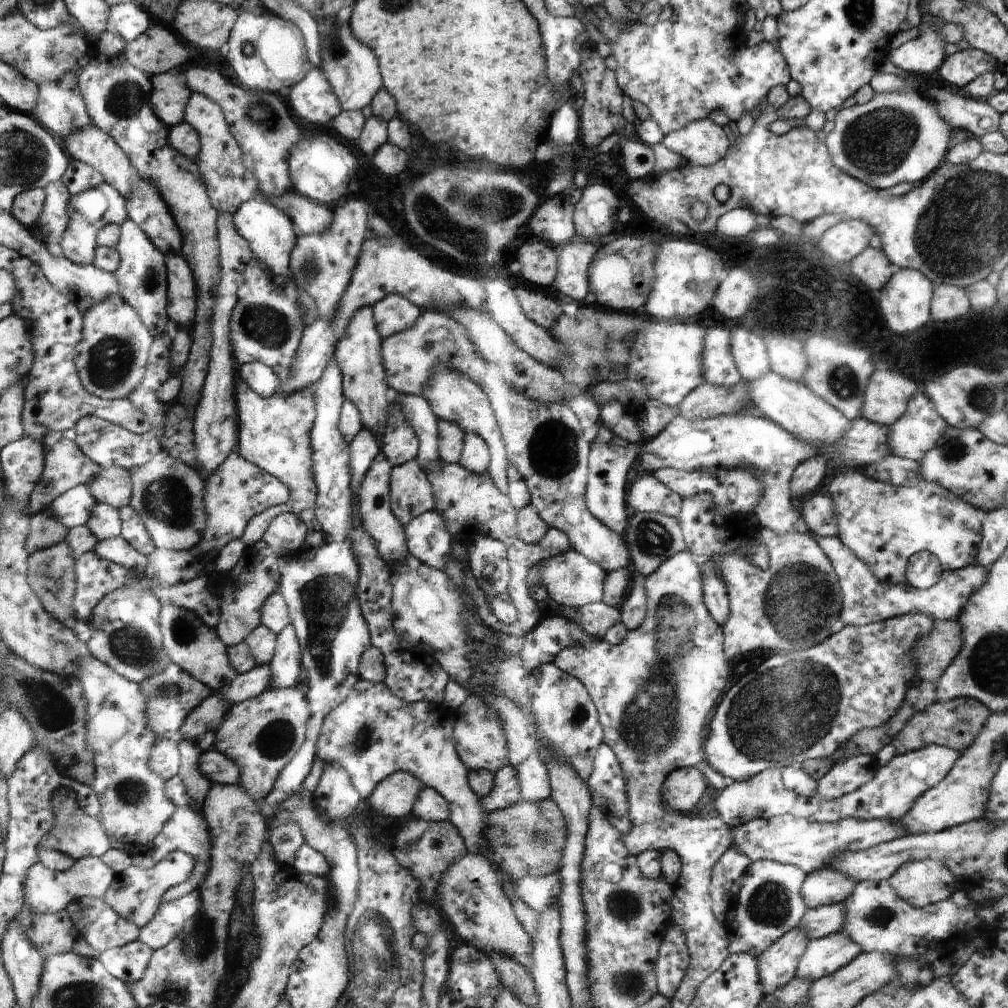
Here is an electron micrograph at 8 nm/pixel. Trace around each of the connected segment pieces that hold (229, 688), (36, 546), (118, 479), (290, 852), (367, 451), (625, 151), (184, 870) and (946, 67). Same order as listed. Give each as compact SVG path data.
M258 665L247 673L237 673L229 685L224 685L218 692L233 705L258 696L271 686L271 670L268 665Z
M48 510L32 516L29 550L33 555L37 550L42 550L61 542L69 537L70 529L63 522L53 517Z
M108 468L90 485L95 497L102 503L121 509L128 506L133 496L133 479L128 470Z
M288 821L282 823L267 835L268 844L274 848L274 858L279 866L288 867L296 857L303 842L301 826Z
M363 428L350 443L350 464L355 491L363 481L376 455L381 451L378 438L369 428Z
M622 141L623 170L632 180L646 179L655 170L655 156L651 146L642 141Z
M184 852L170 854L170 858L164 858L152 870L142 870L138 866L130 866L122 874L118 874L118 882L114 882L114 886L110 886L110 892L106 894L106 904L114 912L118 912L118 916L122 916L122 918L134 922L138 928L142 928L158 912L158 904L162 900L162 894L170 886L180 884L180 882L186 882L190 878L192 866L194 866L194 860L188 854L184 854Z
M966 48L948 55L937 73L950 84L954 86L965 86L972 82L978 75L982 73L992 73L998 71L998 65L988 53L978 49Z

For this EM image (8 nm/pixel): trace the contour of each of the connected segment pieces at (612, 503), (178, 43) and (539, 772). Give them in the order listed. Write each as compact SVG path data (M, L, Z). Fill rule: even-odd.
M600 424L597 438L589 456L589 482L586 489L586 502L590 514L605 523L610 530L622 536L628 524L628 508L626 508L626 482L632 462L638 458L643 441L628 442L627 439L614 434L608 427Z
M164 24L150 26L142 36L126 45L126 60L132 66L138 66L138 70L146 72L166 72L170 68L180 68L186 62L186 56L188 52L182 40L178 40L176 34L164 28Z
M536 754L512 768L521 787L522 801L544 801L545 798L552 796L552 779L549 777L549 769Z

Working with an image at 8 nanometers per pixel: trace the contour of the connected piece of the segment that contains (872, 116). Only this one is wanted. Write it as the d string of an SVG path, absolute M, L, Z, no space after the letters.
M910 88L908 91L894 93L874 93L872 100L863 105L850 102L837 110L834 129L826 137L826 146L833 162L847 175L861 180L878 190L892 189L901 183L920 184L936 168L941 168L942 158L947 156L950 144L950 125L937 108L922 94Z

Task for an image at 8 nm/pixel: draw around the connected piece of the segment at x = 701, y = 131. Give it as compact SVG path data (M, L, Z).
M708 118L691 122L679 131L665 135L660 143L688 162L705 167L724 158L730 148L724 130Z

